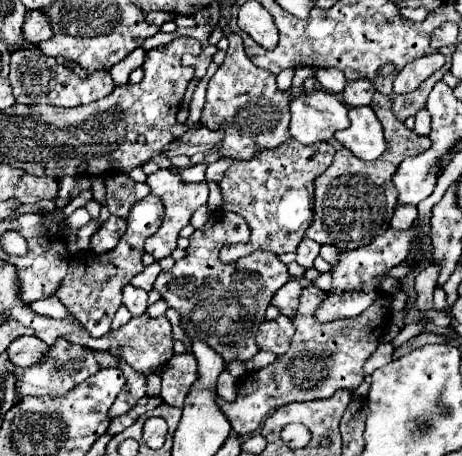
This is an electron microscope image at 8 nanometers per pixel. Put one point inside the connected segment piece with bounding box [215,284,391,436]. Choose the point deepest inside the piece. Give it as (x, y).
(322, 358)

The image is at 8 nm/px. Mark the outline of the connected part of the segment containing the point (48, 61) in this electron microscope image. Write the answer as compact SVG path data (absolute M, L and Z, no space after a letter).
M39 48L17 50L11 54L11 74L9 74L13 96L19 104L53 104L53 106L81 106L101 100L113 92L115 84L109 72L93 72L87 80L81 80L73 70L57 64L55 58L45 56Z

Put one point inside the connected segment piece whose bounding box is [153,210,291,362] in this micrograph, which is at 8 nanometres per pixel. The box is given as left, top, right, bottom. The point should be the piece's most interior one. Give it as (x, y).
(221, 304)

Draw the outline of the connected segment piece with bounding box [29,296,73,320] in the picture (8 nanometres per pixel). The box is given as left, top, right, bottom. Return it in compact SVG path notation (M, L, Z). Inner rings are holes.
M51 296L47 300L41 300L41 302L33 302L29 304L37 314L43 314L43 316L49 316L49 318L55 318L55 320L61 320L61 318L73 318L67 308L59 302L58 298Z

